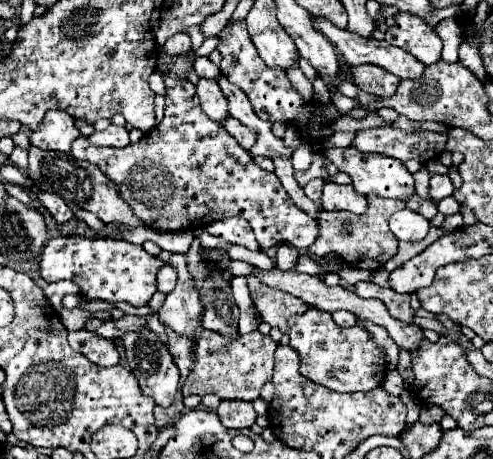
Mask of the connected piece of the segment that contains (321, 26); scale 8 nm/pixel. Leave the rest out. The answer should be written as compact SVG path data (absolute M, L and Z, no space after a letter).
M310 16L312 18L312 26L324 34L336 48L338 52L344 56L344 60L348 62L348 66L360 66L360 64L376 64L392 74L396 74L398 78L420 78L424 76L424 70L426 66L420 64L412 54L404 52L402 48L394 48L392 44L388 44L386 40L374 40L374 38L364 38L360 34L354 34L346 28L338 28L334 26L332 22L326 22L326 18L316 18L316 16Z

